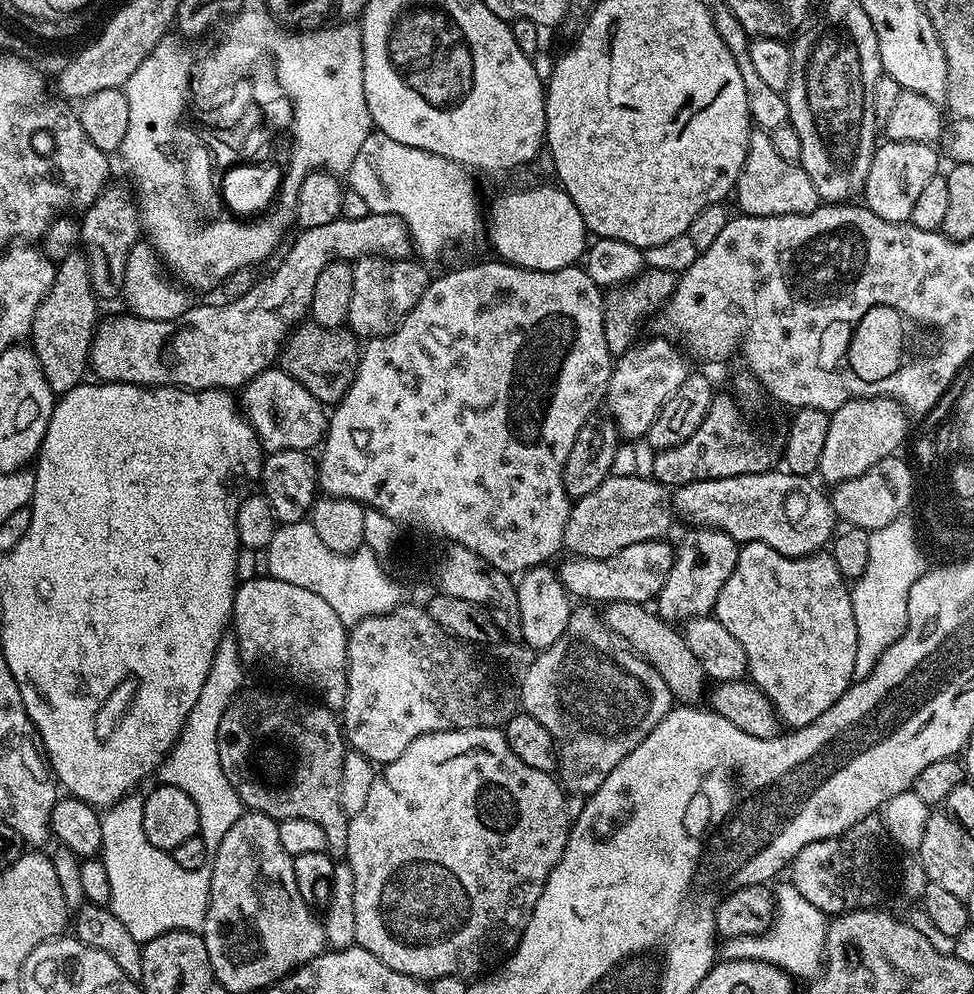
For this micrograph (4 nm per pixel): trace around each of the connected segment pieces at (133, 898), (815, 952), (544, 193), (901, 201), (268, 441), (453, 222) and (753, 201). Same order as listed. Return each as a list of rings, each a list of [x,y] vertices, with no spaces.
[[[139,795],[123,796],[119,807],[133,808],[132,816],[128,812],[116,812],[120,810],[108,810],[100,817],[102,846],[98,856],[104,861],[110,878],[107,907],[141,946],[167,932],[200,932],[208,909],[209,873],[182,870],[171,854],[150,846],[146,830],[142,830],[144,801]]]
[[[784,882],[774,892],[774,915],[772,923],[754,936],[733,936],[722,944],[722,956],[726,960],[761,960],[775,964],[793,977],[814,978],[822,970],[824,943],[828,933],[829,917],[818,906],[806,902],[802,894],[790,882]]]
[[[532,184],[529,188],[520,188],[517,192],[504,192],[492,205],[486,208],[486,232],[488,228],[488,240],[492,243],[492,248],[497,252],[499,259],[505,264],[517,264],[519,268],[529,268],[530,270],[538,270],[539,272],[549,272],[550,270],[562,270],[563,268],[573,267],[585,255],[586,241],[589,239],[590,233],[584,227],[582,222],[582,214],[578,214],[578,206],[574,206],[574,202],[570,198],[570,194],[566,194],[563,188],[552,184]]]
[[[888,140],[881,143],[872,154],[870,174],[866,174],[862,189],[863,203],[871,212],[878,214],[878,218],[886,218],[886,222],[903,224],[911,221],[914,201],[921,196],[926,182],[938,174],[936,150],[931,144],[918,142]]]
[[[278,366],[259,372],[242,389],[242,411],[265,453],[293,448],[299,452],[312,450],[326,435],[329,417],[325,405],[320,403],[306,386],[299,384],[289,372],[283,372]]]
[[[374,130],[362,142],[362,147],[358,150],[358,155],[354,162],[348,167],[346,173],[347,183],[366,202],[369,212],[378,214],[394,214],[406,222],[408,233],[412,235],[412,242],[415,251],[421,257],[436,256],[447,244],[452,244],[455,240],[468,240],[476,231],[482,228],[482,204],[476,201],[476,196],[472,193],[472,188],[468,185],[468,180],[463,176],[461,165],[452,160],[442,158],[438,154],[430,154],[421,148],[414,146],[404,146],[402,142],[394,142],[386,134],[379,130]]]
[[[754,130],[748,136],[746,162],[734,189],[734,197],[740,203],[739,211],[746,216],[785,216],[806,214],[821,207],[822,201],[810,174],[799,163],[791,164],[774,150],[774,142],[767,132]]]

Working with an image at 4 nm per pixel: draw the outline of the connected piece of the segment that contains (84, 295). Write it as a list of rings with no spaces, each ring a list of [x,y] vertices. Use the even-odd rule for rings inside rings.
[[[71,252],[56,264],[54,282],[34,314],[30,333],[31,350],[53,394],[76,388],[89,371],[92,337],[98,327],[96,304],[98,298],[92,293],[84,253]]]

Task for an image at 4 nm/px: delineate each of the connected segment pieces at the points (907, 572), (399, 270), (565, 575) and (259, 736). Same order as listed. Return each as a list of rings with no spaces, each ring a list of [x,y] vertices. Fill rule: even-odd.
[[[903,515],[881,528],[871,529],[870,559],[866,570],[851,585],[854,626],[858,626],[858,655],[854,657],[854,677],[864,680],[872,673],[878,658],[908,628],[908,599],[914,582],[926,570],[916,542],[916,528]]]
[[[365,254],[352,264],[354,294],[350,294],[347,327],[357,337],[371,338],[391,332],[419,301],[430,283],[430,275],[416,258],[392,260],[379,254]]]
[[[667,539],[642,541],[626,546],[620,552],[610,557],[568,558],[561,568],[558,568],[560,581],[565,590],[573,597],[582,596],[583,601],[604,600],[615,602],[625,600],[631,604],[647,605],[648,599],[659,597],[662,586],[666,582],[666,573],[672,565],[674,555],[673,545],[667,544]]]
[[[245,687],[232,697],[230,706],[222,714],[222,722],[218,722],[218,758],[222,762],[222,770],[226,774],[226,778],[230,778],[232,783],[236,785],[236,793],[239,794],[240,802],[245,809],[266,814],[271,820],[277,822],[286,818],[310,818],[310,822],[318,822],[318,826],[322,826],[322,830],[326,830],[328,852],[333,857],[343,857],[348,851],[346,838],[348,837],[350,817],[342,810],[342,798],[340,797],[346,737],[342,731],[342,724],[337,713],[323,703],[315,702],[316,704],[311,704],[310,701],[299,700],[298,697],[291,696],[288,692],[267,692],[264,688],[247,688]]]

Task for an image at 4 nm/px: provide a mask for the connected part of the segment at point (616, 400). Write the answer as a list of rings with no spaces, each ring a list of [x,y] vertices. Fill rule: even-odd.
[[[648,340],[615,357],[606,393],[607,415],[624,438],[647,437],[650,426],[658,418],[662,406],[676,393],[690,375],[688,360],[668,340]]]

